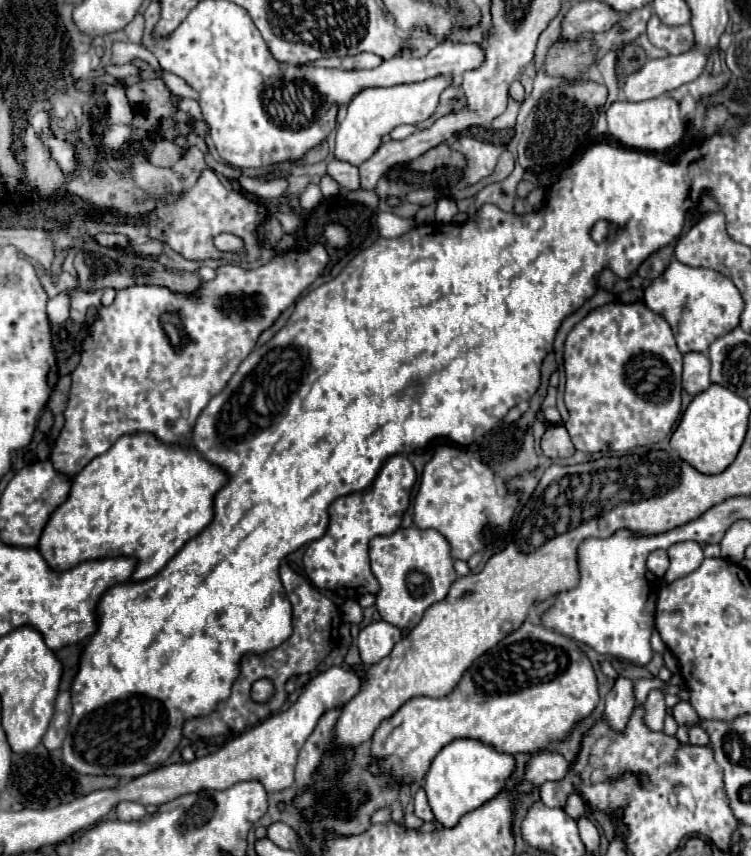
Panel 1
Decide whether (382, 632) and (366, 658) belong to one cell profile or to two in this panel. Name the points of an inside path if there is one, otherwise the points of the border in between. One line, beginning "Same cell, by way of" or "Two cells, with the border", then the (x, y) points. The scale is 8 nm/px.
Same cell, by way of (382, 650)

